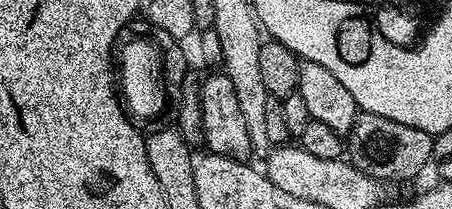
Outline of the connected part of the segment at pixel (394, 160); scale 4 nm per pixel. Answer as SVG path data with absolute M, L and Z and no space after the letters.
M361 112L353 124L353 129L347 134L347 160L363 174L373 176L382 182L413 180L425 167L430 167L433 158L433 141L434 137L423 130L415 130L415 126L403 126L403 122L391 122L391 118Z

